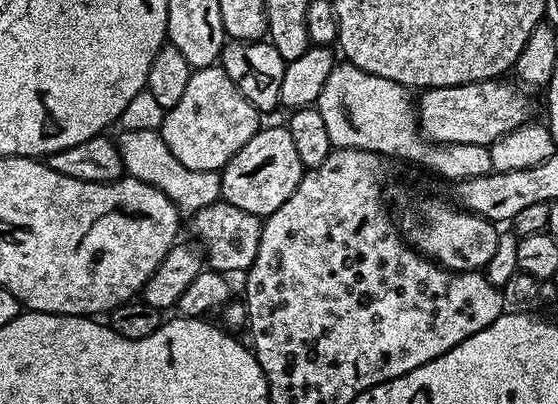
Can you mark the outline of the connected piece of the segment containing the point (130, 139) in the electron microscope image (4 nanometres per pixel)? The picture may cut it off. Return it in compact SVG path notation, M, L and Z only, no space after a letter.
M152 129L123 131L117 137L118 153L122 159L125 175L132 180L139 180L156 190L163 192L178 208L179 213L193 214L204 206L212 206L222 199L222 178L218 172L192 170L168 150L161 131Z

